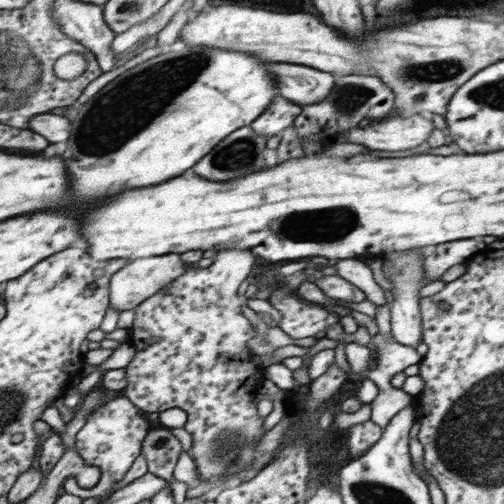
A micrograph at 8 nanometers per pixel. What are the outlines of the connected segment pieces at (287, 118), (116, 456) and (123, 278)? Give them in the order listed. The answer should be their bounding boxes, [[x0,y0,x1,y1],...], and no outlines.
[[251,94,302,139],[64,395,148,499],[110,254,186,312]]

